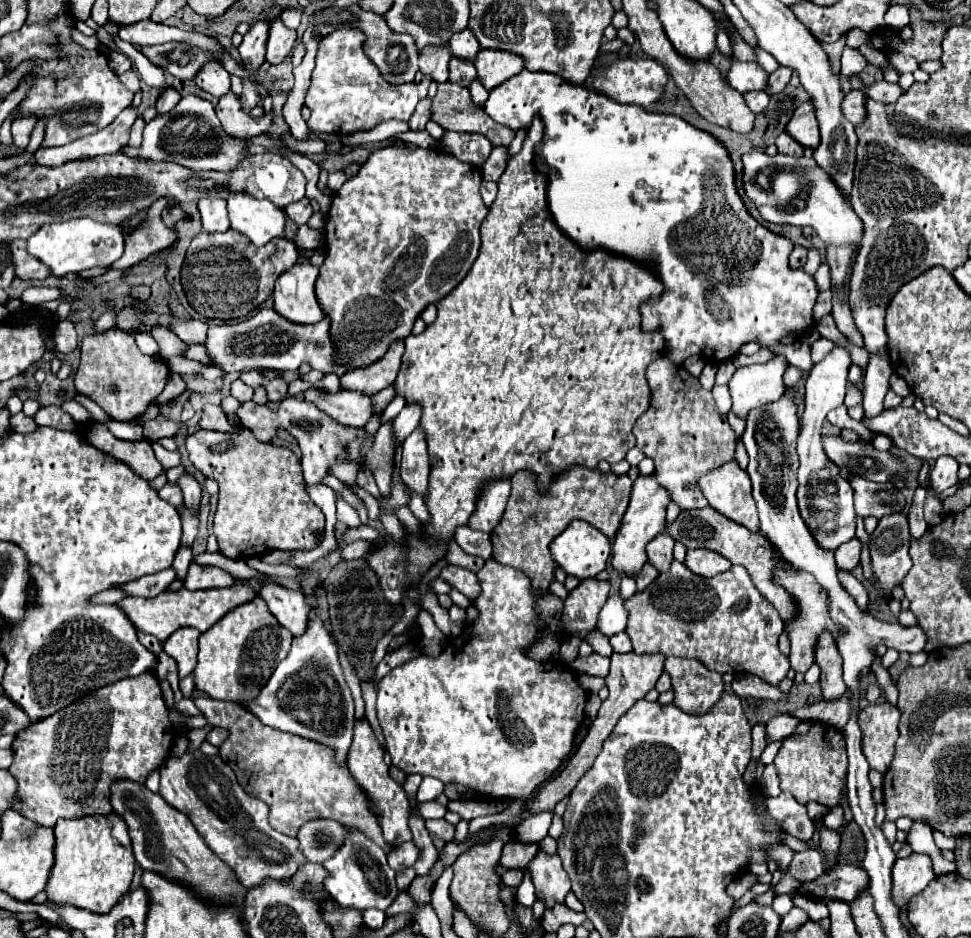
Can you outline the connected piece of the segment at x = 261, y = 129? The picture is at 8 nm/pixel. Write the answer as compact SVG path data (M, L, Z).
M233 91L223 95L215 109L217 109L217 117L223 125L223 131L233 137L249 139L253 135L265 133L273 125L273 111L265 113L263 119L253 119L249 113L245 113L241 109L241 101Z

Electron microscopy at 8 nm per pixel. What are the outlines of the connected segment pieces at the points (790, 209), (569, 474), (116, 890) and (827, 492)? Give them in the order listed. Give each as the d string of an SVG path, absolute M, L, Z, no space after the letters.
M751 151L743 155L743 183L745 193L755 201L759 213L771 223L789 225L811 225L819 239L827 247L853 247L853 255L859 251L859 239L863 239L863 223L859 215L851 209L849 197L815 165L813 157L791 157L777 153L769 157L761 151Z
M575 465L557 473L551 479L547 491L539 491L535 473L517 471L511 477L513 489L503 519L490 535L493 559L527 573L535 589L547 589L557 567L549 553L549 543L575 519L595 525L613 541L628 507L632 483L627 475L601 473L597 469Z
M117 813L59 819L55 839L55 865L47 883L47 897L55 903L69 903L93 913L109 913L129 891L135 873L135 855L127 823Z
M835 347L823 361L815 363L807 377L807 393L805 393L805 413L803 413L803 429L797 439L797 453L799 453L799 511L803 521L807 523L809 531L817 539L817 543L825 549L835 551L839 545L847 543L855 537L855 509L853 509L853 489L851 485L839 475L839 467L831 463L821 447L821 425L827 413L845 399L845 383L847 371L851 367L851 357L843 347Z

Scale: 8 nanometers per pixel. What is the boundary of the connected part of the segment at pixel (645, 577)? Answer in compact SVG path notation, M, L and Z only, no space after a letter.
M645 563L643 569L641 569L639 575L637 575L637 591L643 591L647 585L651 585L651 581L655 581L657 575L659 575L659 571L657 571L653 565Z

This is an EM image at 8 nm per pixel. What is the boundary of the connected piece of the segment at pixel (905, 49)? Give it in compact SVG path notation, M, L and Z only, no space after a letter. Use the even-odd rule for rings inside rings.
M911 5L909 7L909 27L913 31L913 37L911 39L901 39L897 31L893 29L877 29L873 33L873 37L881 39L883 41L883 53L891 55L891 53L901 53L901 55L907 55L907 57L915 57L919 63L923 61L929 61L929 59L939 59L943 55L943 49L941 49L941 41L947 33L947 29L951 27L951 23L943 23L943 21L937 21L937 23L929 23L921 17L921 11Z

